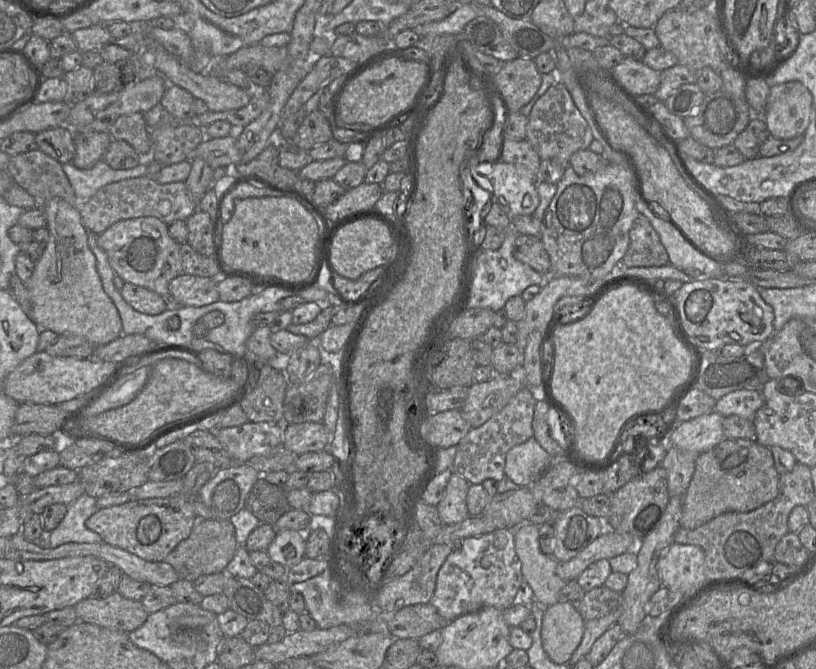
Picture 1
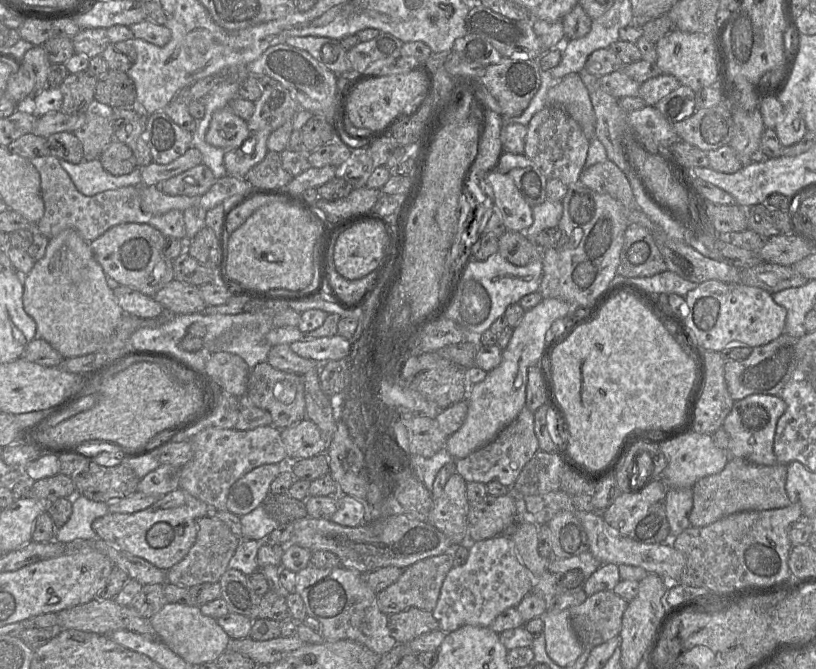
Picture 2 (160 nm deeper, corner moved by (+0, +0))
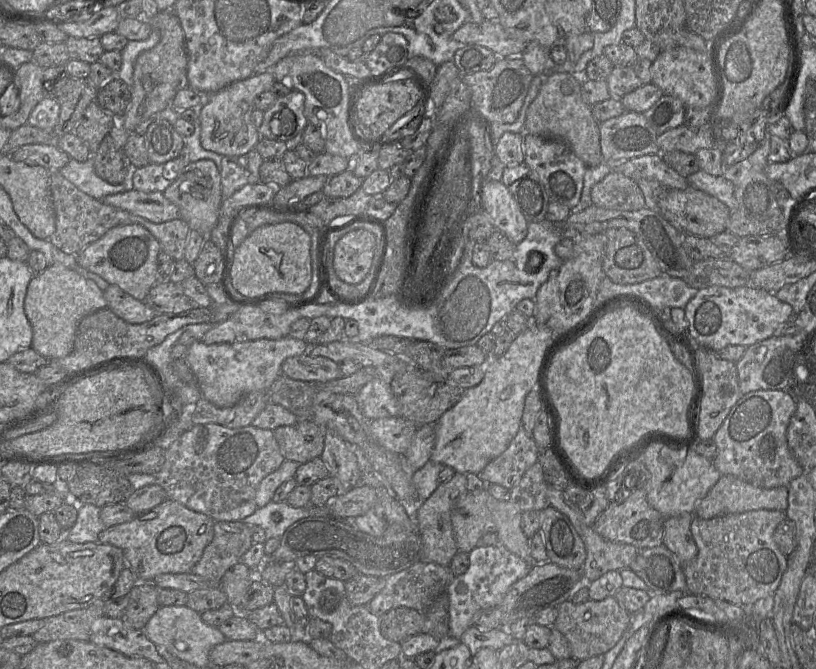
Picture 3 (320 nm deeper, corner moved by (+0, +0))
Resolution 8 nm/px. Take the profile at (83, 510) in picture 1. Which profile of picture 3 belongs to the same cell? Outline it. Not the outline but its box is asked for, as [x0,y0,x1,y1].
[64,504,107,543]

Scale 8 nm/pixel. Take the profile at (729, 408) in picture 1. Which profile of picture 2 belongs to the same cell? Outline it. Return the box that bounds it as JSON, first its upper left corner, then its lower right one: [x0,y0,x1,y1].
[722,394,786,466]

